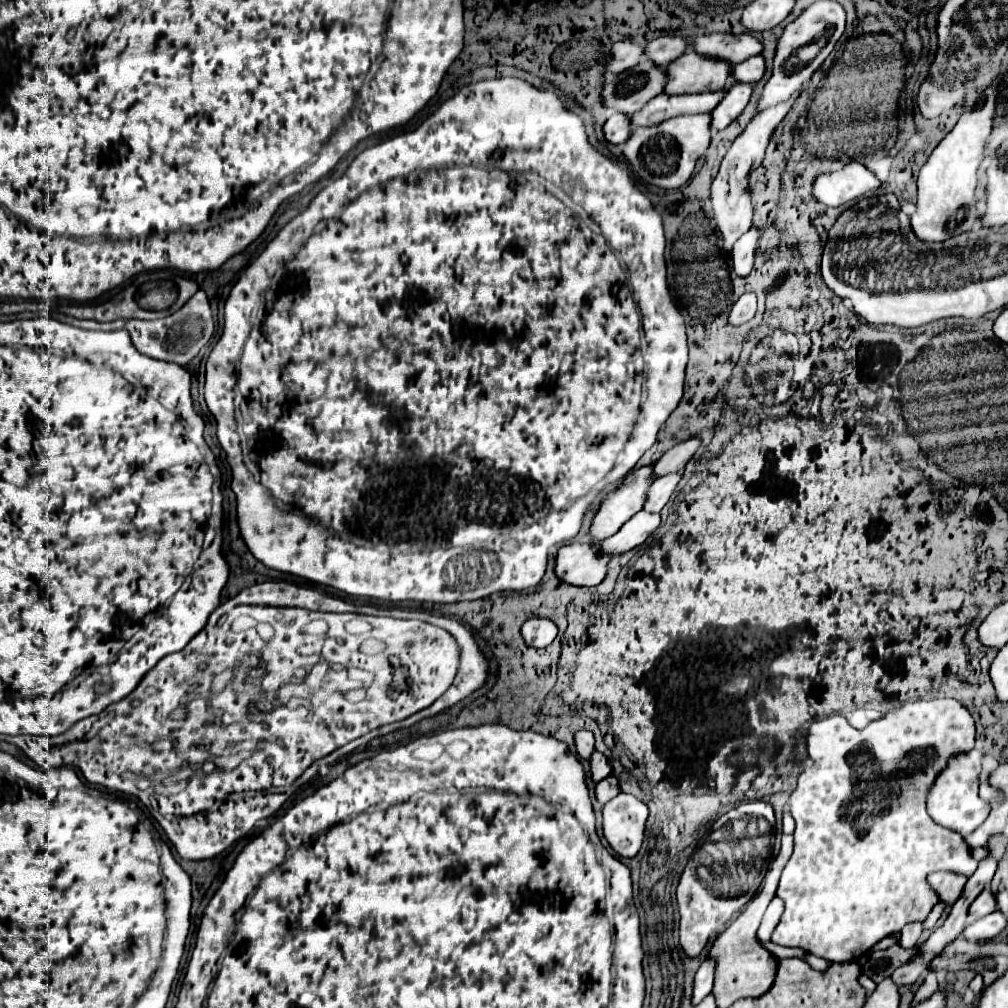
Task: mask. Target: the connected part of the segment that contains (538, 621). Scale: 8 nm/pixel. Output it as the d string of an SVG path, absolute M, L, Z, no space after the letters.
M544 617L528 619L522 625L522 637L532 647L548 647L556 639L556 635L558 635L558 627Z

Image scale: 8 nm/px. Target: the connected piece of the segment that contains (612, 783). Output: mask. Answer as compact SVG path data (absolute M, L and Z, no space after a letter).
M610 775L610 777L606 777L604 781L600 781L600 783L596 783L596 799L602 803L602 805L606 805L612 797L616 797L620 793L620 783L618 783L618 777L614 777L614 775Z

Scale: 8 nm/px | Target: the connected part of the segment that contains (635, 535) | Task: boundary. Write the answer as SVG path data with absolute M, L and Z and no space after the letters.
M640 511L632 519L628 519L616 535L602 541L602 551L614 555L630 551L632 547L642 545L658 525L660 525L660 513Z

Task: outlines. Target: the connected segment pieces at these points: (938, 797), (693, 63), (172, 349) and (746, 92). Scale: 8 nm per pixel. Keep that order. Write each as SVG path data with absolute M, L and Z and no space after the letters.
M972 749L966 755L956 755L948 761L948 767L938 775L928 793L928 815L942 827L958 831L968 837L978 825L982 825L990 813L990 805L978 797L978 781L982 771L982 751Z
M684 53L668 67L668 83L666 93L682 95L682 93L706 93L722 89L732 77L732 63L700 55L700 53Z
M200 289L194 297L188 299L188 303L172 313L170 317L156 319L156 321L116 321L116 323L102 323L102 331L112 331L112 329L128 329L134 347L148 357L162 359L162 361L172 361L178 365L186 365L190 359L194 359L200 349L212 339L214 333L214 321L212 321L212 311L210 311L210 301L206 293Z
M750 83L734 85L728 91L726 99L712 111L712 127L726 129L732 121L736 121L736 117L746 109L752 91L754 91L754 85L750 85Z

